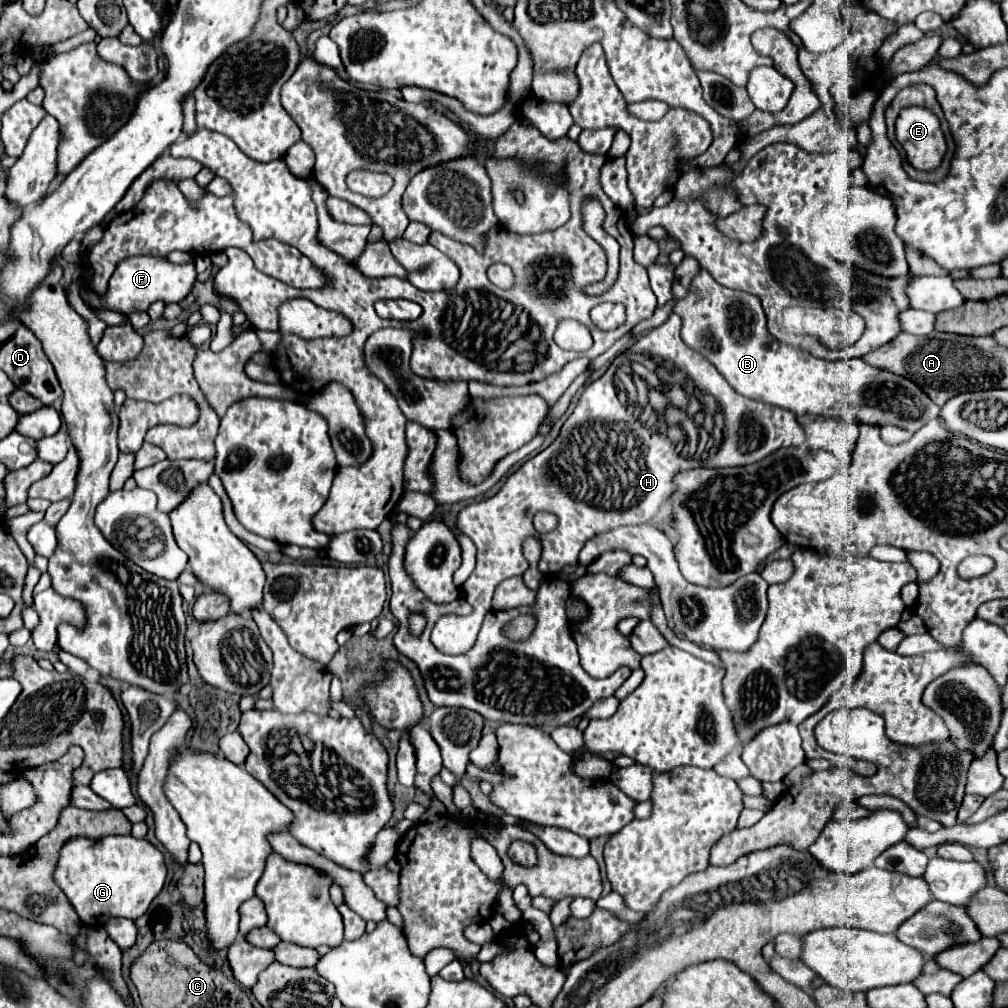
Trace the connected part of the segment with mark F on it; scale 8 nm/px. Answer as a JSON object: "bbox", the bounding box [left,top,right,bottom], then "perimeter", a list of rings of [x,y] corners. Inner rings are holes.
{"bbox":[79,225,196,315],"perimeter":[[[96,225],[90,231],[86,231],[86,235],[82,239],[82,247],[80,247],[79,261],[81,264],[81,274],[79,277],[80,297],[84,303],[92,305],[94,309],[108,309],[108,311],[118,311],[124,315],[136,313],[136,311],[148,311],[148,307],[154,301],[164,301],[168,303],[178,303],[182,301],[194,287],[196,283],[196,269],[194,263],[186,263],[186,265],[174,265],[166,259],[160,257],[129,257],[126,258],[116,267],[110,283],[108,283],[108,291],[104,295],[97,295],[88,285],[92,276],[88,263],[88,253],[102,239],[104,235],[104,225]],[[84,265],[86,267],[84,273]],[[84,278],[84,280],[83,280]]]}

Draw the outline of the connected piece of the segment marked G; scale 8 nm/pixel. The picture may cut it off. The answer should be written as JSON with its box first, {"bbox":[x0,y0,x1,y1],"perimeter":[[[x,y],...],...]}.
{"bbox":[54,835,166,927],"perimeter":[[[112,835],[90,841],[78,837],[62,847],[54,879],[74,905],[80,921],[88,927],[100,927],[112,917],[126,917],[132,921],[142,917],[164,887],[166,863],[160,849],[146,839]]]}

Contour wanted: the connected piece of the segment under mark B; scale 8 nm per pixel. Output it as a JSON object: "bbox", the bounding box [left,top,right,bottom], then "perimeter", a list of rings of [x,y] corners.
{"bbox":[674,271,940,431],"perimeter":[[[700,271],[692,281],[688,297],[680,299],[674,309],[682,315],[682,339],[688,347],[706,355],[738,393],[754,401],[790,409],[796,415],[856,419],[868,425],[892,423],[908,431],[918,431],[940,413],[940,407],[906,377],[876,369],[862,359],[814,359],[806,351],[794,351],[794,347],[778,343],[766,329],[760,299],[722,287],[708,271]]]}

